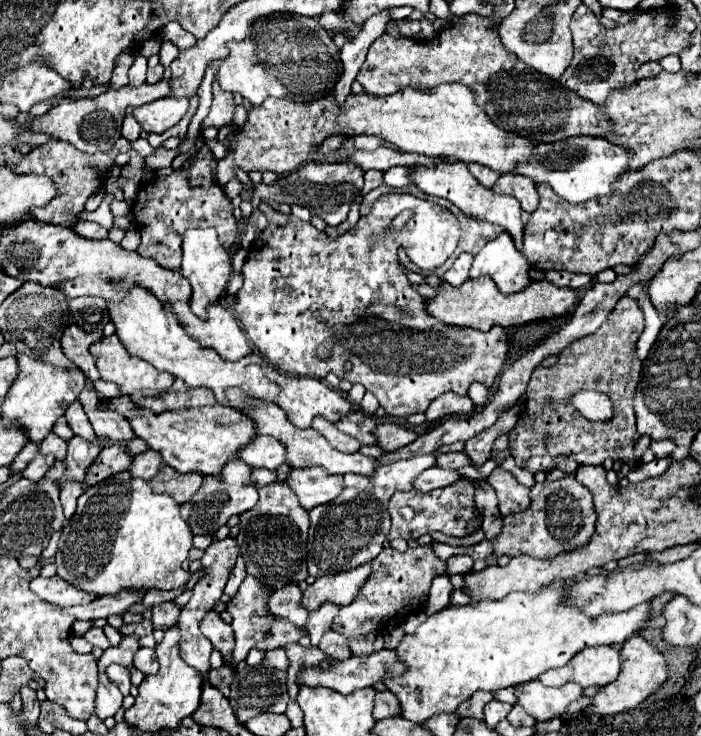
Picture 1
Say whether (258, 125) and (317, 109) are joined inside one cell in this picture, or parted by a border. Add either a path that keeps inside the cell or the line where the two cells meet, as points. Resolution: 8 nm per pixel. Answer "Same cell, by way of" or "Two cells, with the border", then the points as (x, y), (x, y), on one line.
Same cell, by way of (258, 126), (284, 132)

